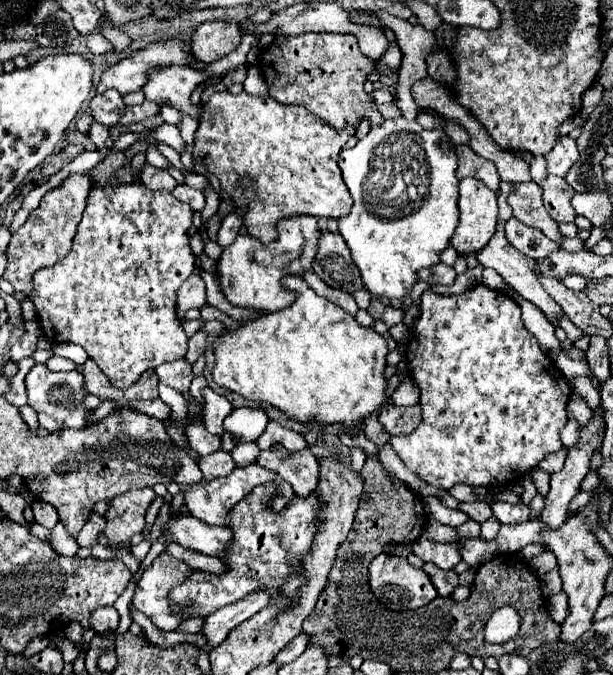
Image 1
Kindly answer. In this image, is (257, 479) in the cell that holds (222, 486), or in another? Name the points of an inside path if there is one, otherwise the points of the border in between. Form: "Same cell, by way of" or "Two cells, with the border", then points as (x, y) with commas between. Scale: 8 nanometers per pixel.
Same cell, by way of (240, 483)

